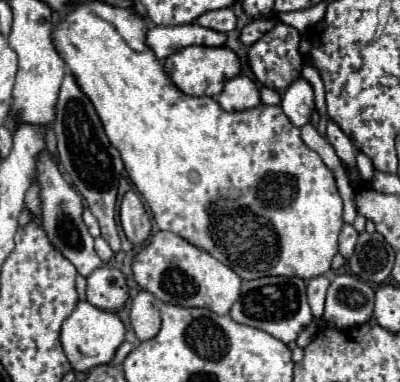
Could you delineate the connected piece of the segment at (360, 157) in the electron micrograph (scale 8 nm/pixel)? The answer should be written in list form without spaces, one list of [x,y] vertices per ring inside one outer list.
[[[358,153],[356,155],[356,167],[358,167],[358,173],[364,181],[370,181],[372,175],[374,175],[374,167],[372,167],[372,161],[364,155],[364,153]]]

